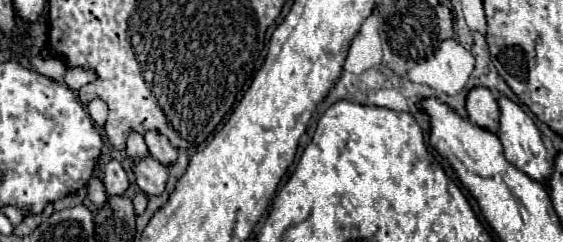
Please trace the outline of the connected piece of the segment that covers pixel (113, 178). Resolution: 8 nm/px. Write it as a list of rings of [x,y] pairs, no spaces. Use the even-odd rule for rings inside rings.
[[[111,160],[105,170],[103,170],[103,184],[107,194],[123,194],[129,188],[129,180],[125,170],[121,168],[121,164],[117,160]]]

